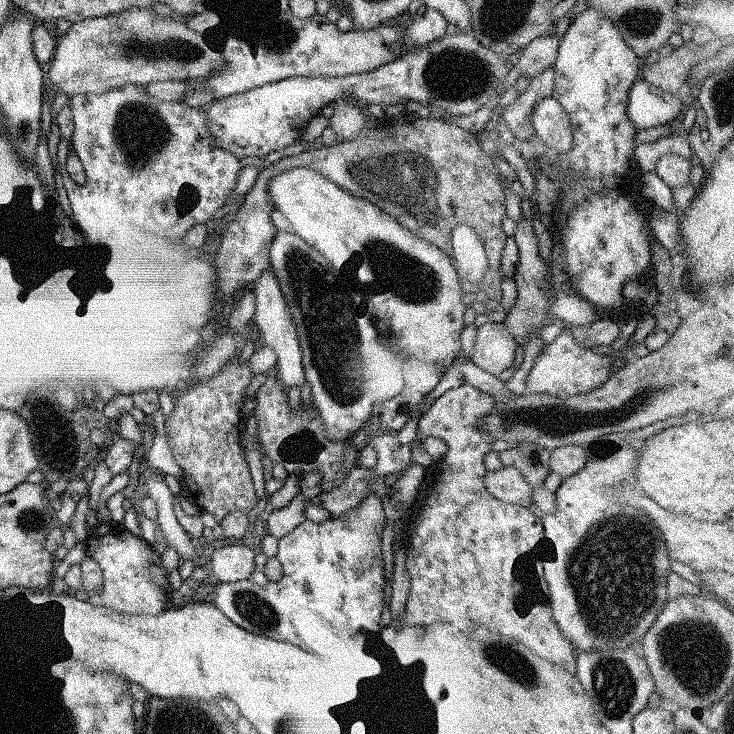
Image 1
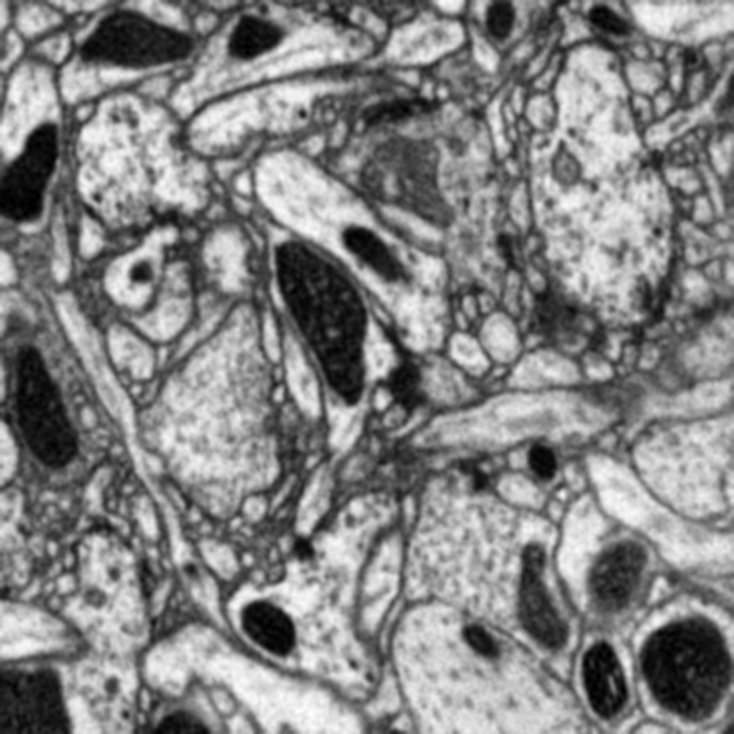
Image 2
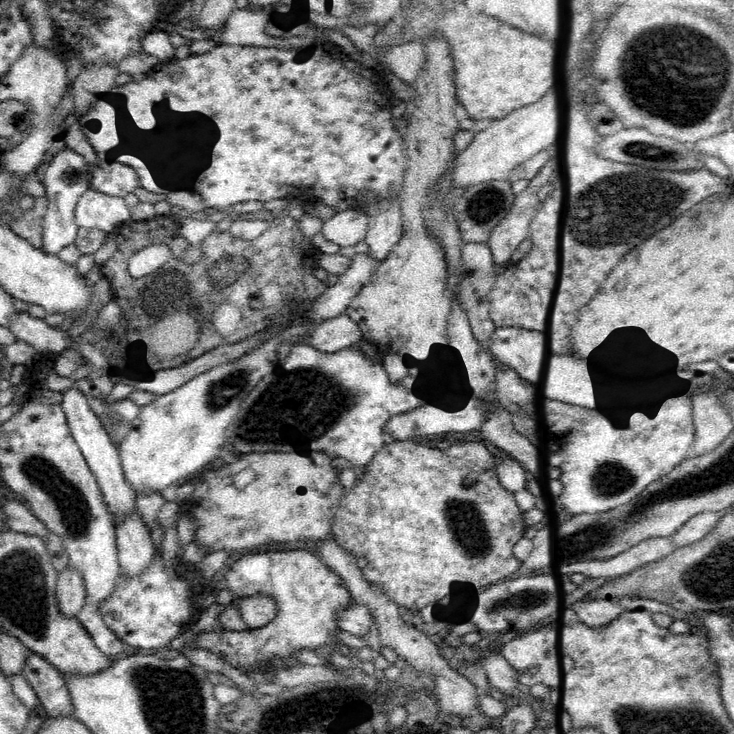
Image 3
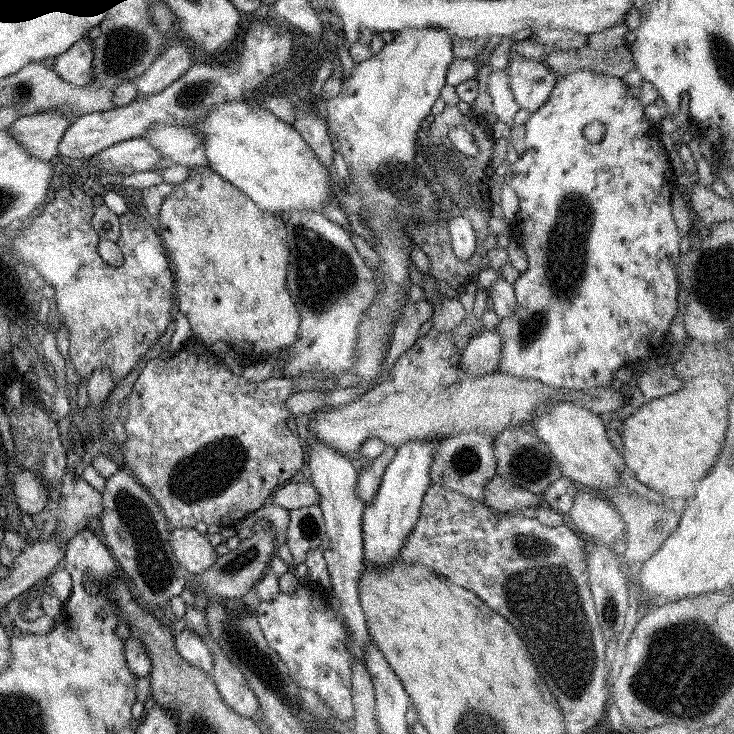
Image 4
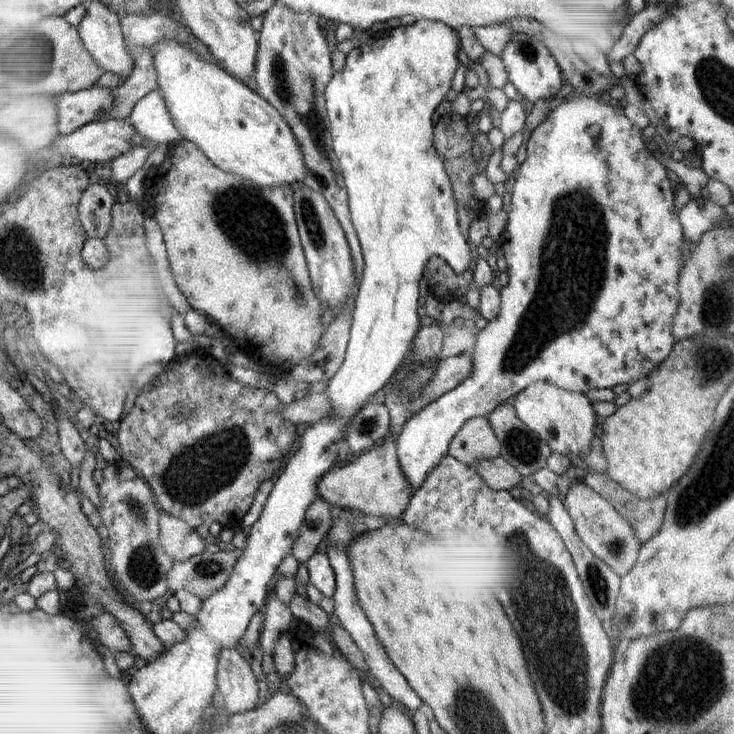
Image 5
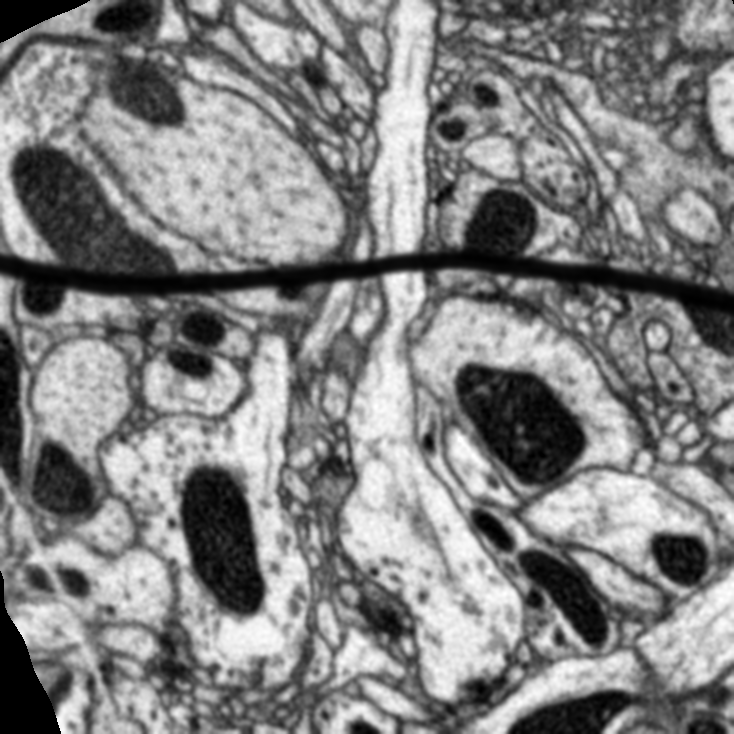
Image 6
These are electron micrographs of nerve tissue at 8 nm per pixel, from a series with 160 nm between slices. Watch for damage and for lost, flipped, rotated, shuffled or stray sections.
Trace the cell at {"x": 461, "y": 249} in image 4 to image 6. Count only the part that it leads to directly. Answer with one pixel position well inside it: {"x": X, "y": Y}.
{"x": 404, "y": 531}

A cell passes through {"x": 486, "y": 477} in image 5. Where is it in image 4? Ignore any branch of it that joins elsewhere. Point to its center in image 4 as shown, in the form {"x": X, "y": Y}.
{"x": 501, "y": 493}

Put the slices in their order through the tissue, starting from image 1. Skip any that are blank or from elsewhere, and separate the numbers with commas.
1, 2, 3, 4, 5, 6

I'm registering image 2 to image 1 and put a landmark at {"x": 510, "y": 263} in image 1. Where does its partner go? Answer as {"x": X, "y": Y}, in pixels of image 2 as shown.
{"x": 506, "y": 253}

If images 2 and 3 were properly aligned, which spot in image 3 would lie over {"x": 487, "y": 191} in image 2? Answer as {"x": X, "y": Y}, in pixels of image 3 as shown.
{"x": 206, "y": 234}

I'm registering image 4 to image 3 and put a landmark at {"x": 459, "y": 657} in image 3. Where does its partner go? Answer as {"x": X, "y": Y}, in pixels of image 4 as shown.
{"x": 86, "y": 483}

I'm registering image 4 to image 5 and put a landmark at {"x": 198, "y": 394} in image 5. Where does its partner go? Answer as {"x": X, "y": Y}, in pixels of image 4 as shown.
{"x": 195, "y": 399}

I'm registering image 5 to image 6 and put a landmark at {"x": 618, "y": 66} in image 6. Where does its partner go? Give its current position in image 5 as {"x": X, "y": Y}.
{"x": 17, "y": 548}

